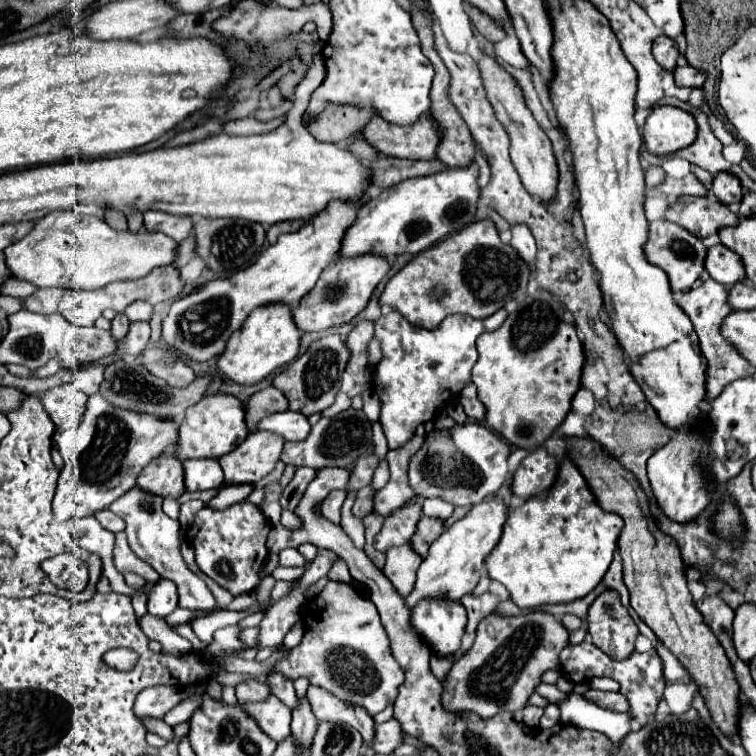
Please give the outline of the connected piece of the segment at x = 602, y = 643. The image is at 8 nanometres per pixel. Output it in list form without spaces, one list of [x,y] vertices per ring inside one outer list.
[[[604,591],[590,605],[586,617],[590,639],[596,647],[606,651],[614,659],[626,659],[634,651],[634,639],[638,627],[622,607],[616,591]]]

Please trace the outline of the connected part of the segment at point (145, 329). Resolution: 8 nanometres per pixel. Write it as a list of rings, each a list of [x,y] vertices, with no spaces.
[[[146,321],[130,323],[130,333],[124,339],[124,343],[118,347],[118,355],[122,357],[138,355],[142,349],[146,349],[148,339],[150,339],[150,325]]]

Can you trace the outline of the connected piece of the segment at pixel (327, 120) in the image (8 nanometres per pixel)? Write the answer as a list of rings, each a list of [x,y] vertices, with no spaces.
[[[330,107],[318,123],[310,123],[308,131],[318,141],[348,141],[352,135],[356,135],[368,121],[374,117],[374,111],[358,111],[354,107]]]

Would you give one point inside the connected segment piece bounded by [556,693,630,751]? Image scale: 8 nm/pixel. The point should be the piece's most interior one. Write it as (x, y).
(574, 710)

